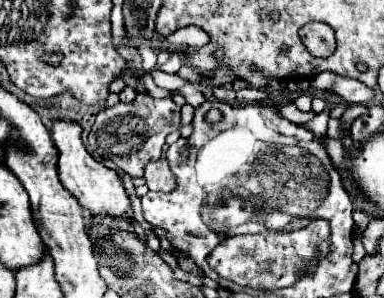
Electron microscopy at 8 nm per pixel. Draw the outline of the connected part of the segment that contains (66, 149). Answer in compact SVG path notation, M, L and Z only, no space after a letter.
M54 121L52 123L52 139L54 145L58 147L60 159L58 159L58 175L66 191L70 191L80 207L84 207L90 215L94 217L122 217L122 219L132 219L132 205L128 199L128 193L122 185L122 179L118 177L116 171L104 167L98 163L86 149L80 139L82 129L76 123L68 121Z

